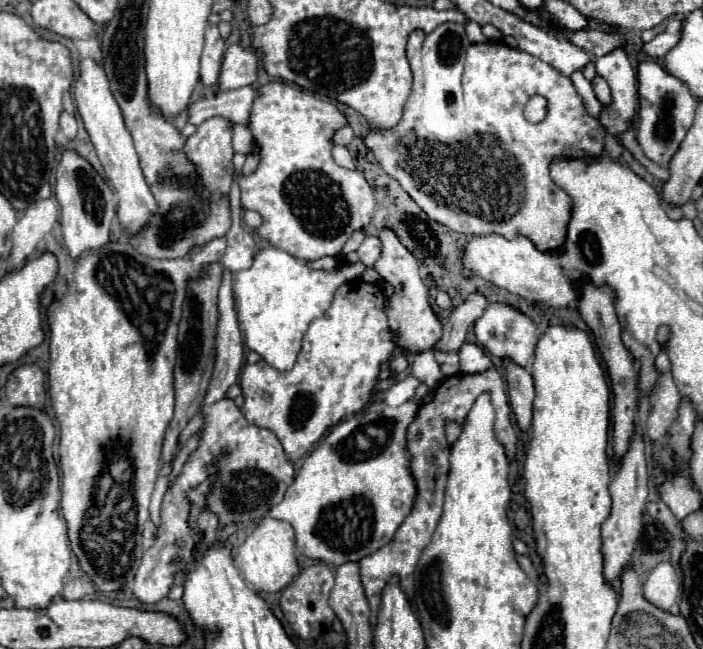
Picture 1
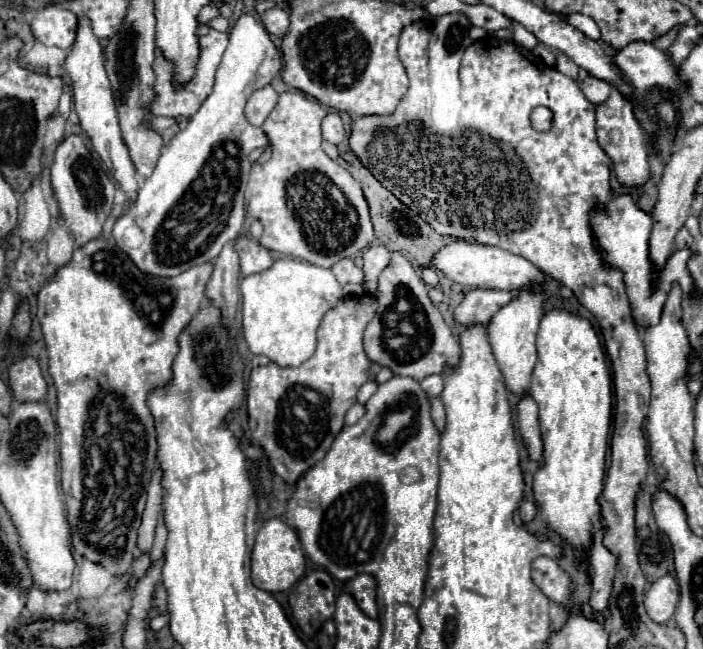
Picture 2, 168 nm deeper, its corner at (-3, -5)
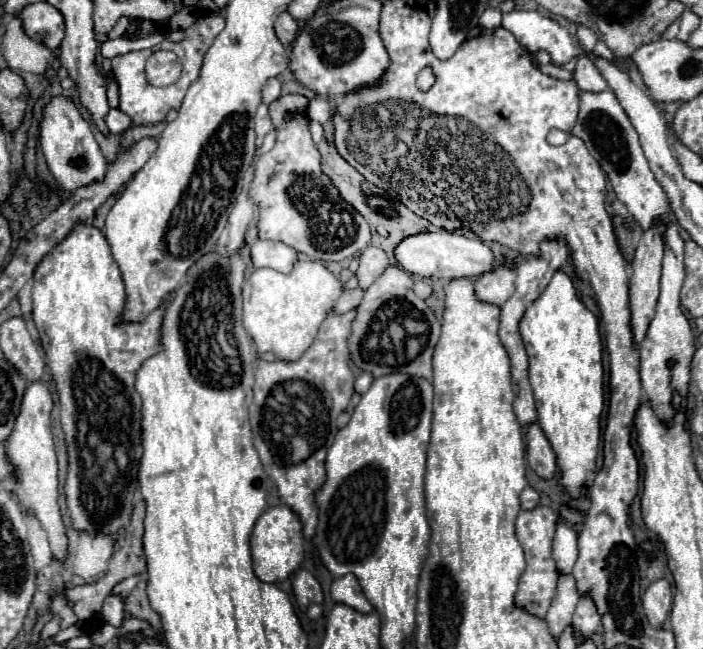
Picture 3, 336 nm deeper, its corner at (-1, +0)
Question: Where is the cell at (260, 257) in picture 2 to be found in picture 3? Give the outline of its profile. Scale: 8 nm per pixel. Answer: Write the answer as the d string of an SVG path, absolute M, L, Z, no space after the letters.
M256 240L250 246L250 260L254 268L274 268L280 272L290 272L294 260L298 258L298 252L282 242L274 240Z

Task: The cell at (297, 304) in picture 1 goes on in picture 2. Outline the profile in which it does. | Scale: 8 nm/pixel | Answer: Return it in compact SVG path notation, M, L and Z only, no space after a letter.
M278 259L270 269L242 279L242 333L254 355L266 355L280 367L298 367L316 349L316 329L326 311L344 297L330 269Z

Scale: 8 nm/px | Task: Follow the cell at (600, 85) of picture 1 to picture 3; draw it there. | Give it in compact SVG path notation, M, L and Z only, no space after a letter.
M578 54L578 64L576 64L576 70L574 70L574 78L576 78L580 90L584 90L584 92L604 92L604 90L608 90L606 80L596 70L592 60L584 54Z

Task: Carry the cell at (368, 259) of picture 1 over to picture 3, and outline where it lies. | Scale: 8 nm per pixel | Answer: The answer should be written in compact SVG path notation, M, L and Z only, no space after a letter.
M376 246L364 248L360 254L360 266L356 272L360 288L366 290L374 282L374 278L378 278L378 274L382 274L382 270L386 270L388 264L390 264L388 256L382 248L376 248Z

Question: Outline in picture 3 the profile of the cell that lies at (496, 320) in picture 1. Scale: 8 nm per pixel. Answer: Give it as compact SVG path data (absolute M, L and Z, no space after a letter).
M550 240L544 242L540 246L540 256L538 258L526 258L520 266L518 266L518 276L516 276L516 292L510 296L510 300L500 308L500 342L506 348L508 356L510 356L510 368L512 368L512 386L514 386L514 412L520 424L530 424L536 422L536 406L534 406L534 398L532 398L532 390L530 390L530 382L528 382L528 354L518 330L518 324L526 312L526 308L544 292L544 288L548 286L550 278L562 268L562 264L568 260L568 248L564 242L560 240Z

